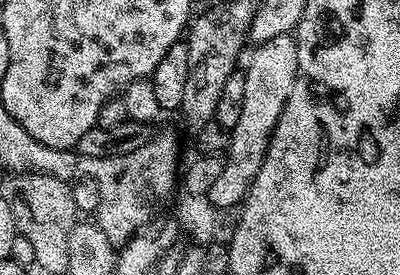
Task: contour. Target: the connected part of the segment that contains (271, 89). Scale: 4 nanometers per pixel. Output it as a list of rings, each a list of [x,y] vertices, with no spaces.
[[[291,33],[270,38],[269,42],[257,45],[254,50],[250,64],[244,70],[246,87],[243,91],[241,117],[238,118],[237,125],[230,130],[228,146],[223,155],[224,166],[221,175],[206,197],[215,209],[243,203],[244,197],[248,195],[249,185],[252,184],[253,178],[261,169],[262,162],[265,161],[274,126],[278,124],[278,118],[285,109],[296,81],[298,48],[295,37]]]

